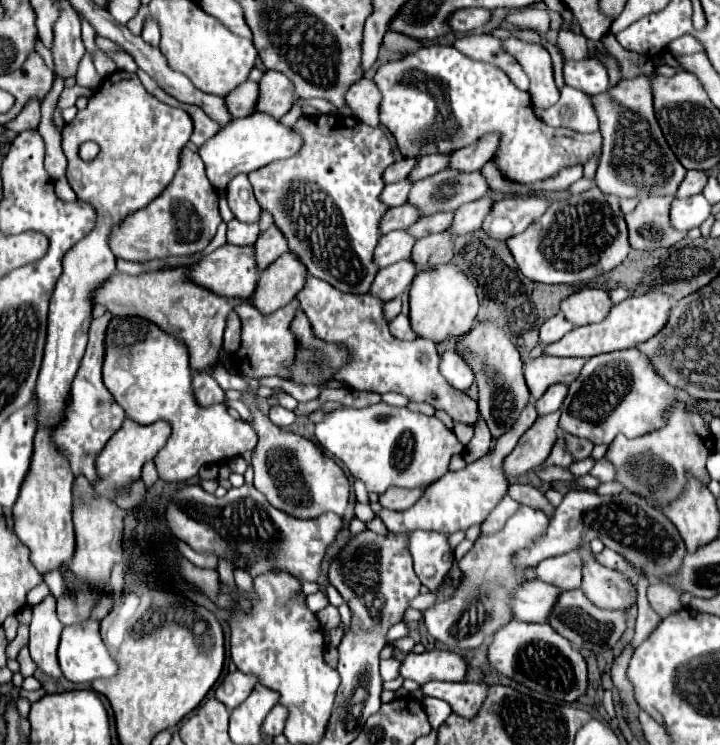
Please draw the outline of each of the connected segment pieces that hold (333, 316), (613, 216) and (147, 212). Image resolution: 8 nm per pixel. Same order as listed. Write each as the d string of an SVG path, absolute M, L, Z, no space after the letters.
M306 276L304 288L296 294L302 310L308 314L314 334L328 342L344 342L350 348L350 364L346 364L336 380L344 380L348 388L368 392L398 392L414 402L436 402L436 410L444 410L452 420L474 426L478 420L478 404L466 394L452 388L440 374L440 356L430 340L404 342L390 334L388 322L382 314L382 302L370 294L356 296L340 292L328 282Z
M596 186L576 196L566 194L558 200L552 200L550 208L524 232L508 238L506 246L510 248L520 272L534 282L544 282L544 284L574 284L574 282L592 280L600 272L608 272L616 268L616 264L620 264L630 252L628 228L620 214L620 200L614 196L604 196Z
M182 148L180 166L172 182L146 208L134 212L112 230L110 248L116 258L140 264L148 260L164 260L170 256L190 256L210 244L220 222L218 192L206 178L204 162L196 152Z

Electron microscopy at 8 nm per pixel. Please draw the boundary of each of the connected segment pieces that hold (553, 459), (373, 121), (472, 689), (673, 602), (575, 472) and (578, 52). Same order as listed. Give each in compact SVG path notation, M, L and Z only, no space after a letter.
M560 436L558 440L556 440L556 444L554 444L552 451L547 458L546 462L540 466L540 468L546 468L546 466L552 466L552 464L556 464L556 466L564 466L564 468L568 468L570 464L572 464L572 460L574 460L574 456L566 450L566 444L564 444L564 438Z
M363 77L346 92L344 102L352 110L352 116L366 122L369 126L378 126L378 104L381 92L372 79Z
M428 682L422 686L426 696L440 698L450 704L456 716L472 720L488 696L488 684L480 682Z
M654 582L648 588L648 600L650 600L652 608L662 618L666 618L666 616L678 612L680 608L684 608L682 602L680 602L680 596L682 594L684 594L682 590L676 590L672 584L666 584L666 582L662 582L662 584L660 582Z
M584 458L584 460L576 460L572 466L570 466L570 474L572 476L580 476L580 474L588 474L592 470L594 462L592 458Z
M561 30L558 34L558 50L562 54L562 60L581 60L588 57L588 48L585 37L576 35L571 31Z

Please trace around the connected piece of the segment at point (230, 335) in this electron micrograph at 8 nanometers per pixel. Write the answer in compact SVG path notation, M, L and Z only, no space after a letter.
M232 312L224 332L224 350L228 354L234 354L236 348L240 348L240 318L236 316L236 312Z

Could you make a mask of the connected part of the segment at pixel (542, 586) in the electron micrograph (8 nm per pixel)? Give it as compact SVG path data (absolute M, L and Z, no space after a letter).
M532 580L522 584L514 592L512 612L516 620L522 622L548 622L548 616L560 596L560 588L554 584L546 584L542 580Z

